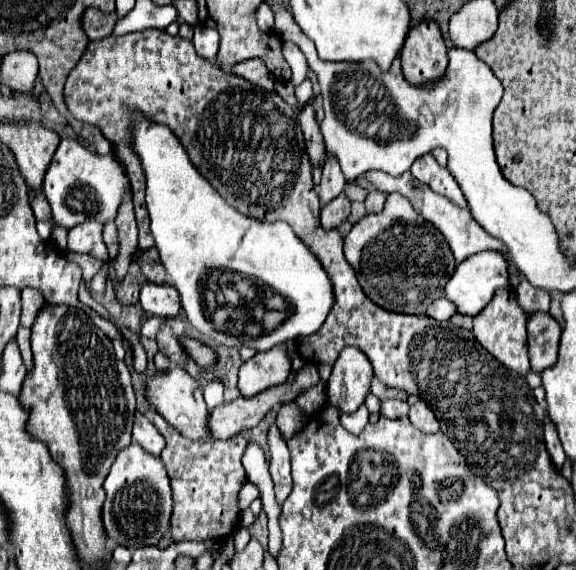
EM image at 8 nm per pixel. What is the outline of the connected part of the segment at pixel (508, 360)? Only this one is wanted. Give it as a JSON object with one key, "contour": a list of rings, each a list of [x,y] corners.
{"contour":[[[506,288],[506,290],[498,290],[498,294],[494,296],[494,302],[490,302],[490,306],[486,306],[486,310],[482,310],[480,314],[474,316],[474,336],[476,340],[500,362],[504,364],[508,370],[518,372],[518,374],[528,374],[530,372],[530,362],[528,362],[528,346],[526,346],[526,312],[518,306],[516,298],[514,298],[514,290]]]}

